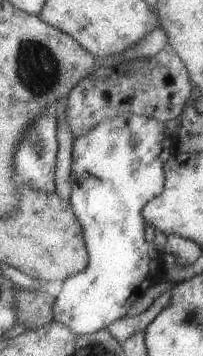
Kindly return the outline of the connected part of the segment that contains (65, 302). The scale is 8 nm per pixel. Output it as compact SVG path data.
M124 114L123 116L113 117L112 119L102 120L97 127L91 129L89 132L83 133L74 139L72 144L72 165L71 165L71 201L75 214L79 217L79 220L84 226L86 234L86 245L90 254L90 263L85 270L82 270L75 276L70 276L65 282L63 282L60 293L56 298L54 304L54 320L61 324L66 324L72 331L79 333L80 335L88 335L91 333L99 332L102 328L107 328L111 322L127 316L127 312L131 310L135 301L143 294L146 286L150 284L152 275L156 266L161 263L161 252L157 252L157 248L153 246L153 243L145 240L145 226L146 220L143 216L143 209L146 204L154 199L157 195L160 195L164 191L166 180L166 166L167 162L172 158L171 154L171 138L175 132L170 128L168 123L164 123L155 117L148 117L147 115Z

